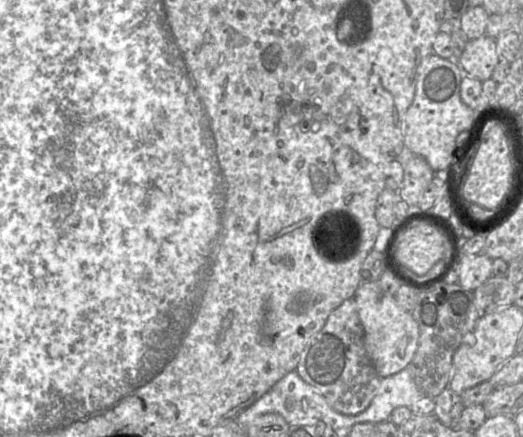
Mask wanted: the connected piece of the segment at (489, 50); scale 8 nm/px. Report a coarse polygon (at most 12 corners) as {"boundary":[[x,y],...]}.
{"boundary":[[495,39],[467,42],[457,63],[465,75],[492,78],[499,60]]}

